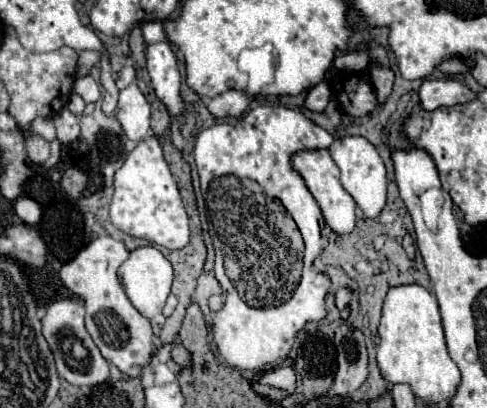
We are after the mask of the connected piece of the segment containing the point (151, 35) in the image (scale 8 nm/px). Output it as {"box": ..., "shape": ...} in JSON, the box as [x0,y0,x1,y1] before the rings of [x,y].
{"box":[143,21,165,43],"shape":[[[147,21],[143,25],[143,37],[145,43],[157,43],[157,41],[165,41],[165,29],[163,29],[163,21]]]}

